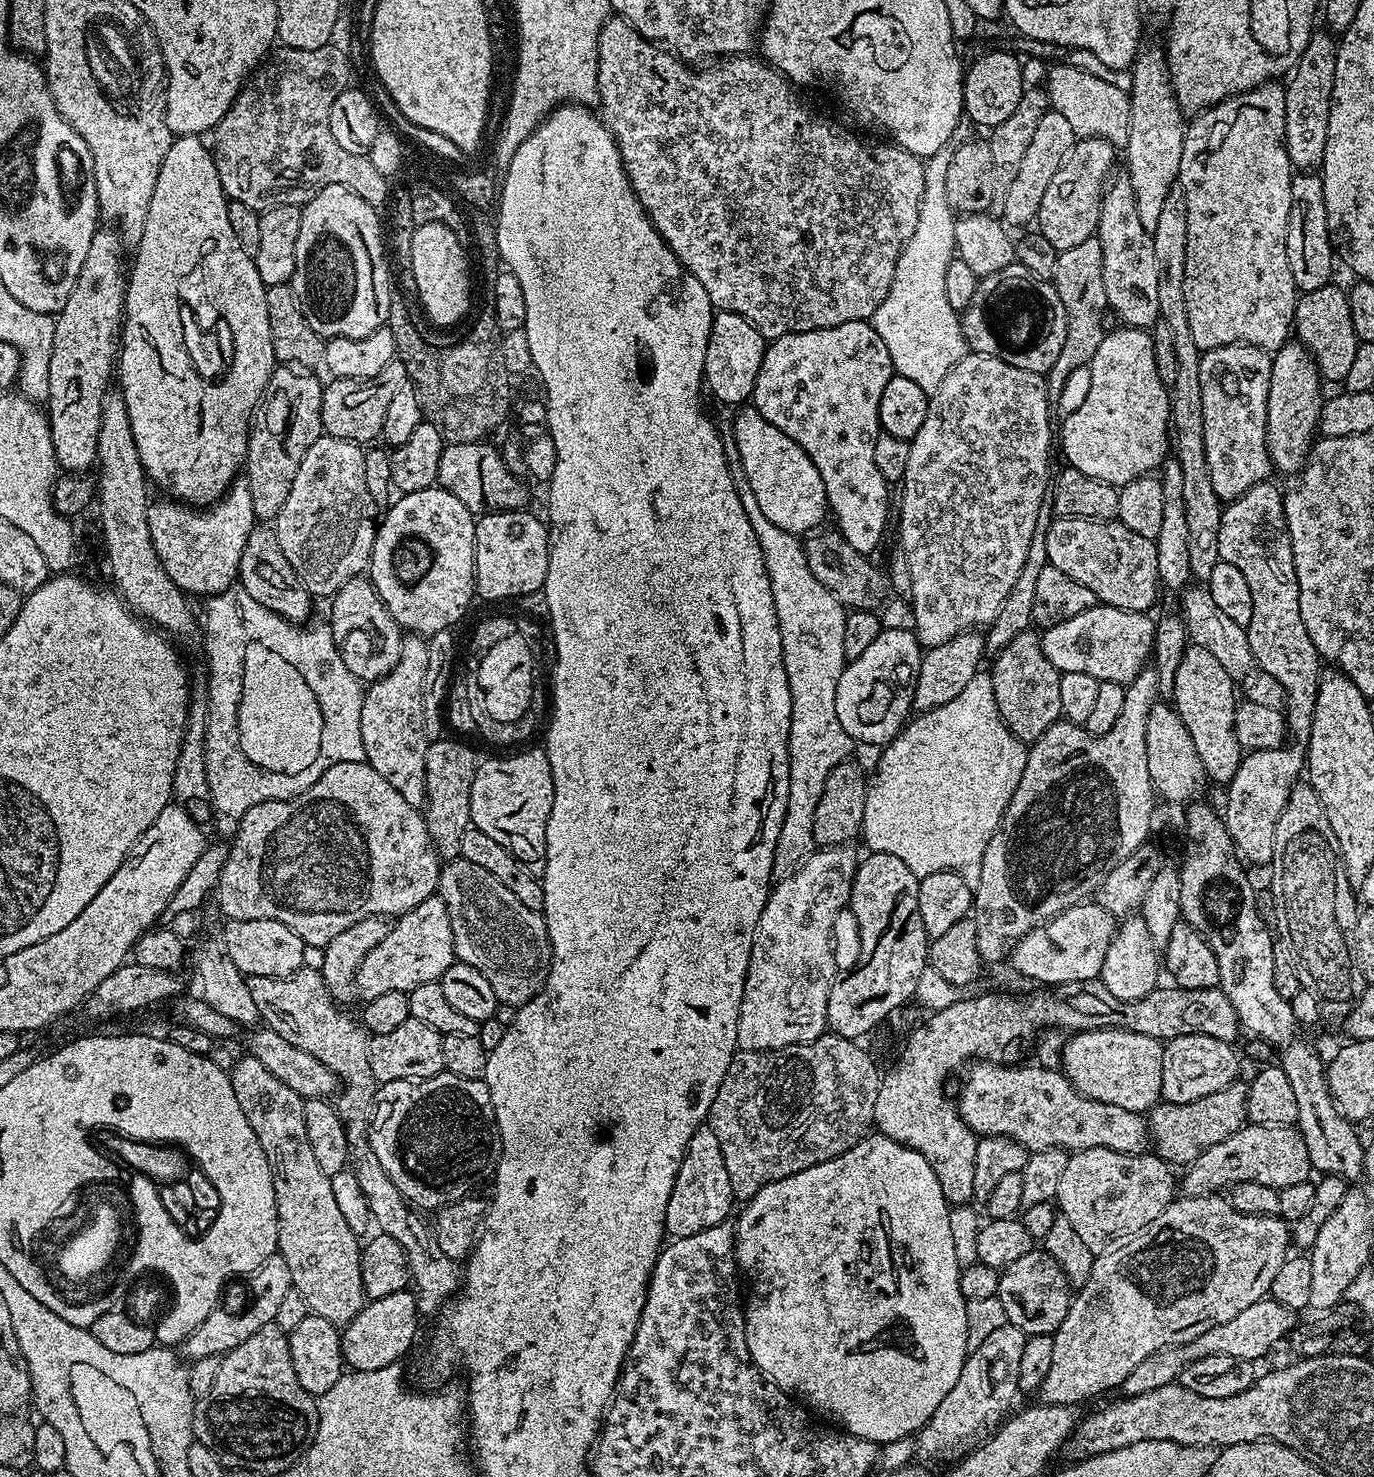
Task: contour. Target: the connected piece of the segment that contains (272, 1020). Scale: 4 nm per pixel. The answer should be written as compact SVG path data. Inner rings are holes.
M302 967L292 976L249 976L247 981L251 997L260 1011L259 1019L267 1027L282 1034L282 1038L286 1038L290 1046L298 1046L298 1050L314 1054L314 1058L318 1058L318 1062L322 1062L326 1070L335 1074L343 1088L345 1084L344 1093L342 1088L334 1103L338 1118L346 1130L350 1164L358 1185L369 1202L371 1219L376 1228L380 1227L377 1229L383 1235L394 1238L394 1242L398 1242L398 1246L406 1250L408 1274L416 1293L417 1313L421 1317L435 1317L456 1295L462 1283L462 1272L457 1261L446 1258L445 1252L438 1247L433 1225L429 1221L427 1224L420 1217L423 1215L413 1211L398 1186L390 1182L386 1170L378 1166L378 1158L374 1158L372 1148L368 1145L368 1131L372 1125L372 1110L378 1084L370 1070L369 1033L340 1009L343 1007L333 1000L320 971Z

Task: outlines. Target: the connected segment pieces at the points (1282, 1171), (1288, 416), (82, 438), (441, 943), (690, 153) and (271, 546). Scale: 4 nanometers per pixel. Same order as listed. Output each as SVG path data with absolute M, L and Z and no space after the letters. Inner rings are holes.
M1245 1123L1226 1142L1218 1142L1206 1150L1190 1165L1187 1165L1184 1176L1183 1195L1206 1196L1220 1190L1220 1187L1231 1186L1238 1182L1258 1182L1277 1190L1286 1186L1295 1186L1297 1182L1309 1179L1314 1169L1306 1142L1299 1128L1286 1126L1258 1126Z
M1299 342L1283 344L1272 356L1270 394L1266 406L1268 453L1273 469L1279 472L1299 473L1318 436L1322 395L1322 377L1312 361L1312 355Z
M112 226L97 227L94 238L90 238L90 250L86 250L86 258L82 262L82 270L78 270L78 282L74 282L74 290L70 290L70 298L66 298L66 306L62 306L60 312L55 313L56 325L54 326L54 346L50 350L50 390L46 394L48 408L46 404L46 415L50 426L50 438L54 442L54 454L57 465L68 474L84 474L89 471L88 467L97 463L96 451L98 450L98 430L100 429L100 419L102 418L102 402L104 396L110 390L111 382L114 380L114 369L118 364L118 349L122 339L122 325L124 322L124 290L126 287L126 260L120 255L126 251L126 245L120 239L119 232Z
M437 894L426 898L414 910L399 917L393 923L390 934L362 958L362 966L356 975L356 996L367 1002L389 990L408 993L422 982L437 982L456 960L454 930L450 930L450 914L446 914L446 902Z
M610 18L605 22L598 38L598 90L600 91L598 112L604 121L604 125L610 130L612 137L616 139L616 145L620 151L620 157L624 163L628 181L632 184L636 197L640 200L640 205L644 208L648 219L660 231L660 236L668 243L672 253L684 263L684 267L687 268L690 274L694 274L694 278L698 278L698 282L702 282L703 288L706 289L706 294L710 294L710 302L713 309L722 312L733 312L742 318L746 318L746 322L750 322L750 326L754 326L754 330L758 330L758 334L762 334L765 341L771 342L782 338L786 334L794 334L795 332L809 332L810 330L822 330L823 328L842 326L846 322L858 322L859 320L871 321L874 310L878 310L878 306L882 306L882 302L890 290L890 282L894 282L894 270L898 266L898 258L902 254L902 250L906 246L910 234L914 234L914 226L918 226L918 210L922 206L922 190L924 189L925 161L919 156L910 154L904 148L899 148L897 144L891 142L871 144L868 140L859 140L858 137L851 136L848 132L843 132L838 125L831 124L828 120L823 120L814 109L807 108L800 101L799 94L796 93L799 91L789 81L785 80L771 64L760 58L751 60L752 58L748 54L729 56L721 59L719 62L713 63L716 64L713 68L704 68L701 72L695 72L692 69L695 67L689 66L679 56L669 52L667 48L647 40L642 34L638 34L638 30L634 30L634 26L630 26L626 21L619 18Z
M258 524L255 530L250 532L246 547L242 550L237 579L239 585L250 594L252 599L278 614L283 620L304 622L312 612L314 597L300 583L294 566L286 562L286 554L278 543L275 529L269 525Z

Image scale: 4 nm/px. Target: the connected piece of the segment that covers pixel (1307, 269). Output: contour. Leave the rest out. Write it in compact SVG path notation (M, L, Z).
M1312 170L1301 171L1292 177L1292 185L1290 186L1290 222L1286 230L1286 258L1290 258L1290 274L1294 274L1297 293L1303 294L1310 290L1322 290L1322 286L1326 286L1333 279L1332 260L1334 264L1334 249L1332 247L1332 235L1328 229L1328 211L1326 210L1326 202L1324 201L1324 178L1323 175L1317 174Z

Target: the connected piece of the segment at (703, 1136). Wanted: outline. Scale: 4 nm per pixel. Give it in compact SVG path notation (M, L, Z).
M698 1127L690 1138L690 1146L686 1146L682 1166L678 1166L674 1190L670 1190L670 1202L666 1202L664 1231L675 1238L710 1230L710 1226L718 1226L729 1219L732 1204L734 1197L730 1177L726 1174L726 1161L722 1159L722 1146L718 1146L718 1137L712 1128Z

